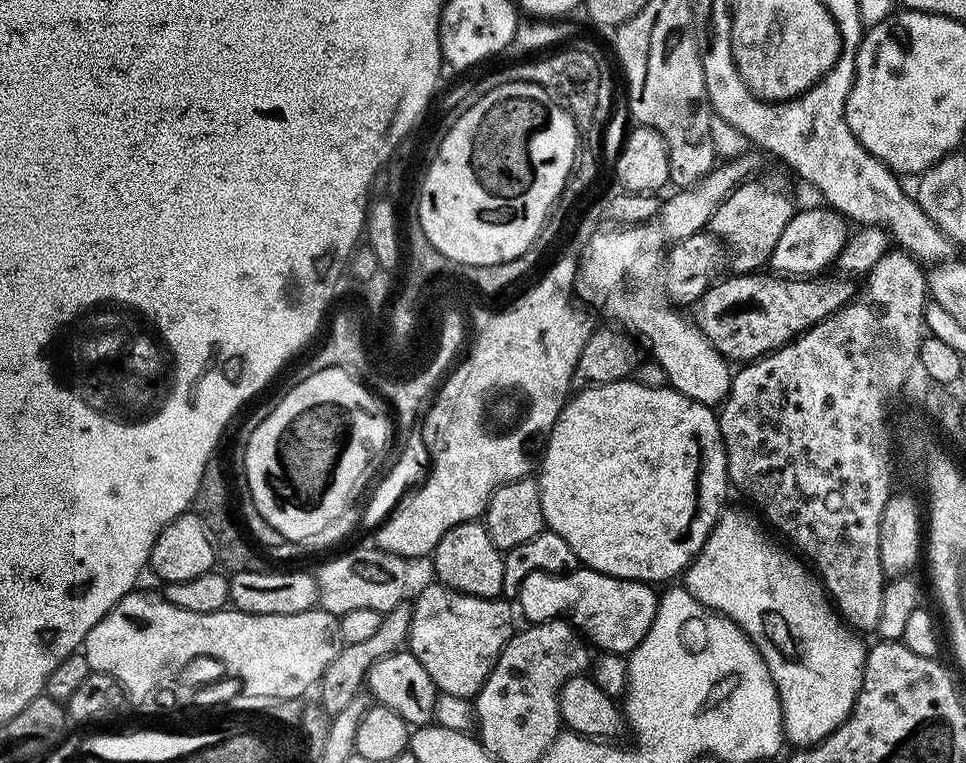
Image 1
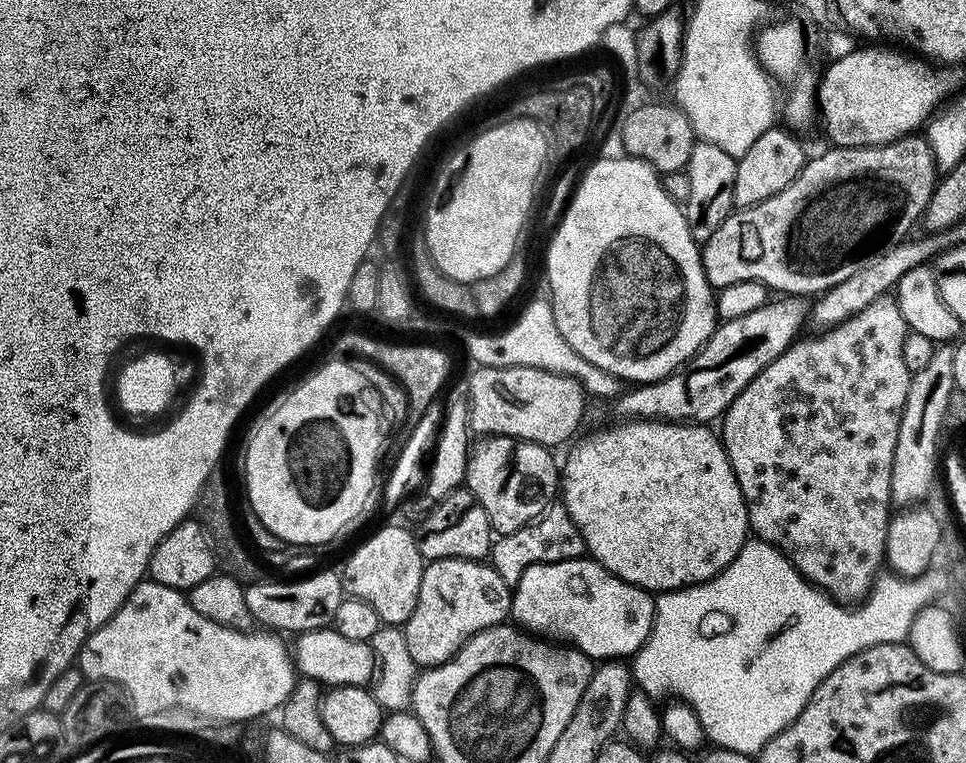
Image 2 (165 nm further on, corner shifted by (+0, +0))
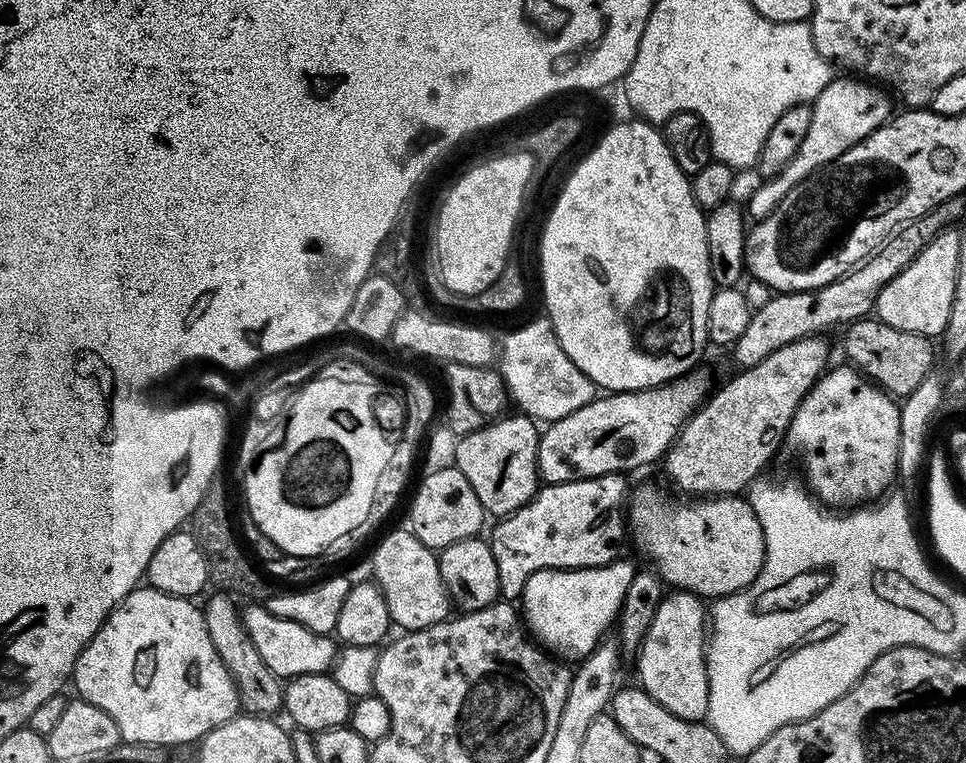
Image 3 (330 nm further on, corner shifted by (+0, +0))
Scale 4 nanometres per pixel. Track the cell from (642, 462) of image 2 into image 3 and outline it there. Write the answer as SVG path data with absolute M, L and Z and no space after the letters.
M652 484L631 489L630 499L626 504L626 524L630 529L631 539L633 536L637 546L646 555L652 556L651 567L665 585L681 592L692 592L701 598L729 596L750 587L754 578L758 578L764 561L764 531L751 503L740 494L696 498L688 503L692 504L679 504L678 501L671 500L662 489L655 488Z

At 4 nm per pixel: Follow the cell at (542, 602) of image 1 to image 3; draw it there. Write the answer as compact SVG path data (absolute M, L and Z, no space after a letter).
M627 558L618 559L613 564L607 564L601 568L547 568L546 570L538 570L534 574L530 574L524 587L522 597L522 605L524 604L524 608L522 607L523 623L526 625L527 631L553 657L563 658L565 661L580 662L591 655L605 639L606 633L604 631L611 624L613 627L617 623L620 607L623 606L626 598L626 590L637 571L637 565L634 566L633 562Z

